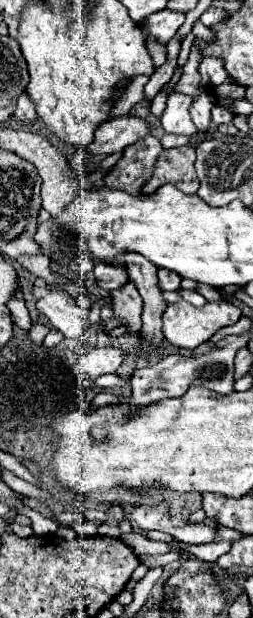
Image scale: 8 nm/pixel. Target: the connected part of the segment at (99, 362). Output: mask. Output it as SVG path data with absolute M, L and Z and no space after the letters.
M103 347L103 349L93 349L89 353L85 353L79 361L79 367L83 369L83 373L93 381L99 375L105 373L115 373L117 367L121 365L125 353L121 349L115 347Z

